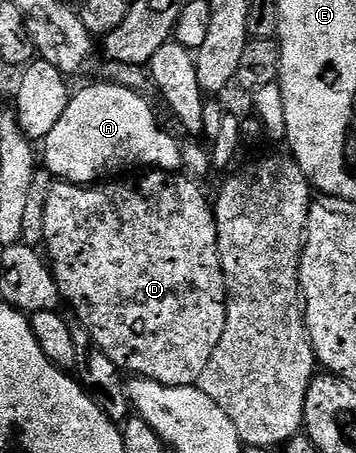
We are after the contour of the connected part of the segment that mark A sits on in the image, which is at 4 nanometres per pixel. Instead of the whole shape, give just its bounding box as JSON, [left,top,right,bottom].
[42,86,182,184]

